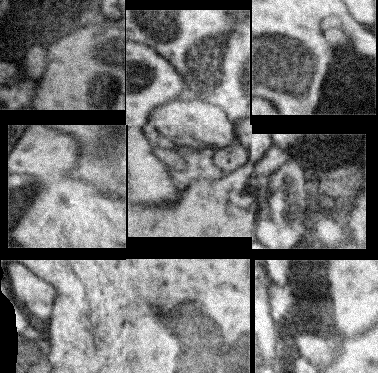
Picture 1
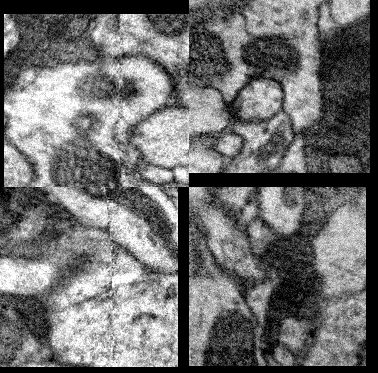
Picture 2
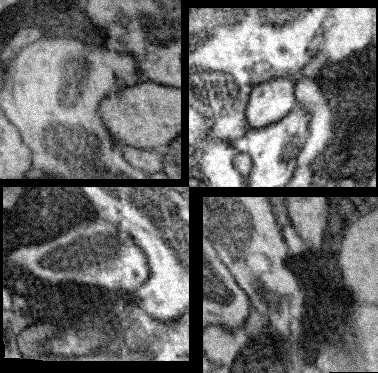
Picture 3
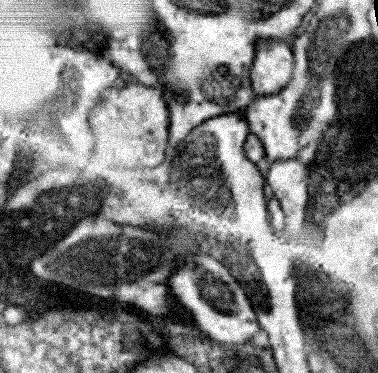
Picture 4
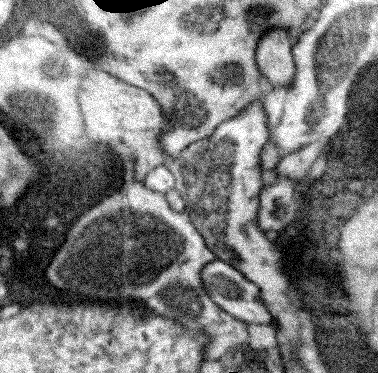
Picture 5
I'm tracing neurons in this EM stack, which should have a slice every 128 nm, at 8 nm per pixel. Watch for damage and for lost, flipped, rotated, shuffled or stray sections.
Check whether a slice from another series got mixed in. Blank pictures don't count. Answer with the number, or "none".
none

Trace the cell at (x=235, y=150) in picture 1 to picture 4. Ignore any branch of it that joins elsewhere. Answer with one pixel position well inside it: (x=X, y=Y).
(x=254, y=150)

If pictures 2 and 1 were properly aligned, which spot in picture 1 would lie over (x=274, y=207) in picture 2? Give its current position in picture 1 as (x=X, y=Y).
(x=277, y=221)

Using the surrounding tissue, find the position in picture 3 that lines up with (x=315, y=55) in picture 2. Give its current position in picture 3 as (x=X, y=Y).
(x=319, y=77)

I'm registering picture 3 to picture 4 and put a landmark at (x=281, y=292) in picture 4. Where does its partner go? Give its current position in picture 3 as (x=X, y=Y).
(x=288, y=297)

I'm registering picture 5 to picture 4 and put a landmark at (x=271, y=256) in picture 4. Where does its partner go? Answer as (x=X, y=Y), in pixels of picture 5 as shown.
(x=254, y=252)

